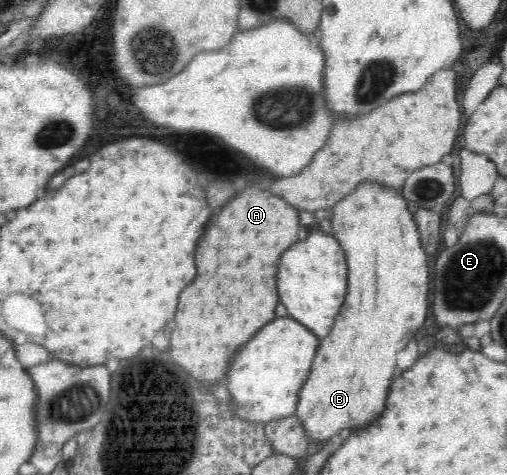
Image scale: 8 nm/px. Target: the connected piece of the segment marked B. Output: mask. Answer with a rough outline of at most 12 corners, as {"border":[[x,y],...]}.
{"border":[[399,189],[330,209],[348,289],[294,411],[311,442],[381,414],[429,310]]}

